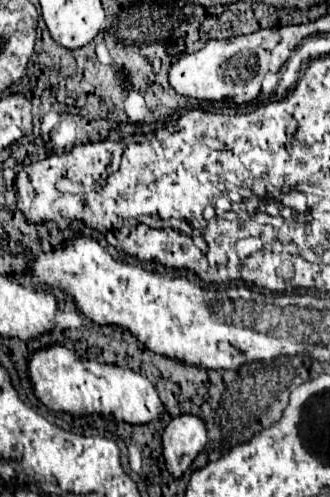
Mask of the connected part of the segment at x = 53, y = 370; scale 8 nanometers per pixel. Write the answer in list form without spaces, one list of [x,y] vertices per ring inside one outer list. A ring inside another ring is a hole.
[[[47,346],[33,354],[29,362],[29,378],[35,390],[35,396],[55,412],[67,412],[73,418],[85,414],[101,414],[111,412],[117,422],[141,426],[151,424],[153,420],[161,420],[167,412],[161,402],[155,384],[127,368],[99,364],[93,360],[83,360],[65,346]]]

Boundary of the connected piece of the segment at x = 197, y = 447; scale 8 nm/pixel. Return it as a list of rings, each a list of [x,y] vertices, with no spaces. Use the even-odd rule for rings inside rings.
[[[179,416],[163,432],[163,450],[167,450],[167,470],[181,476],[197,454],[207,446],[207,424],[197,416]]]

